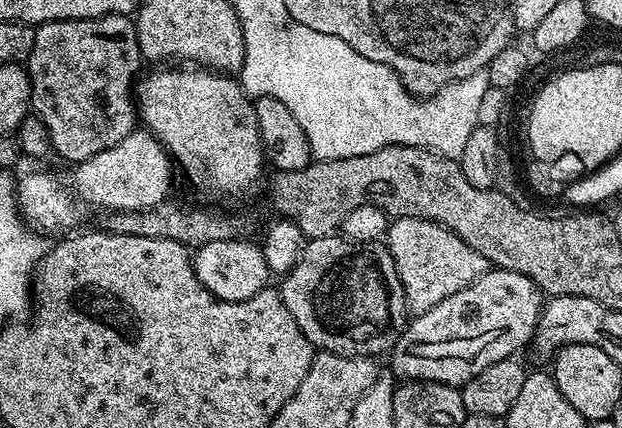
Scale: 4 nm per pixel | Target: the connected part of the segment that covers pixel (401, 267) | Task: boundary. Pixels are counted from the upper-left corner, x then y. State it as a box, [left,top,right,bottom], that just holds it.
[384,218,488,316]

